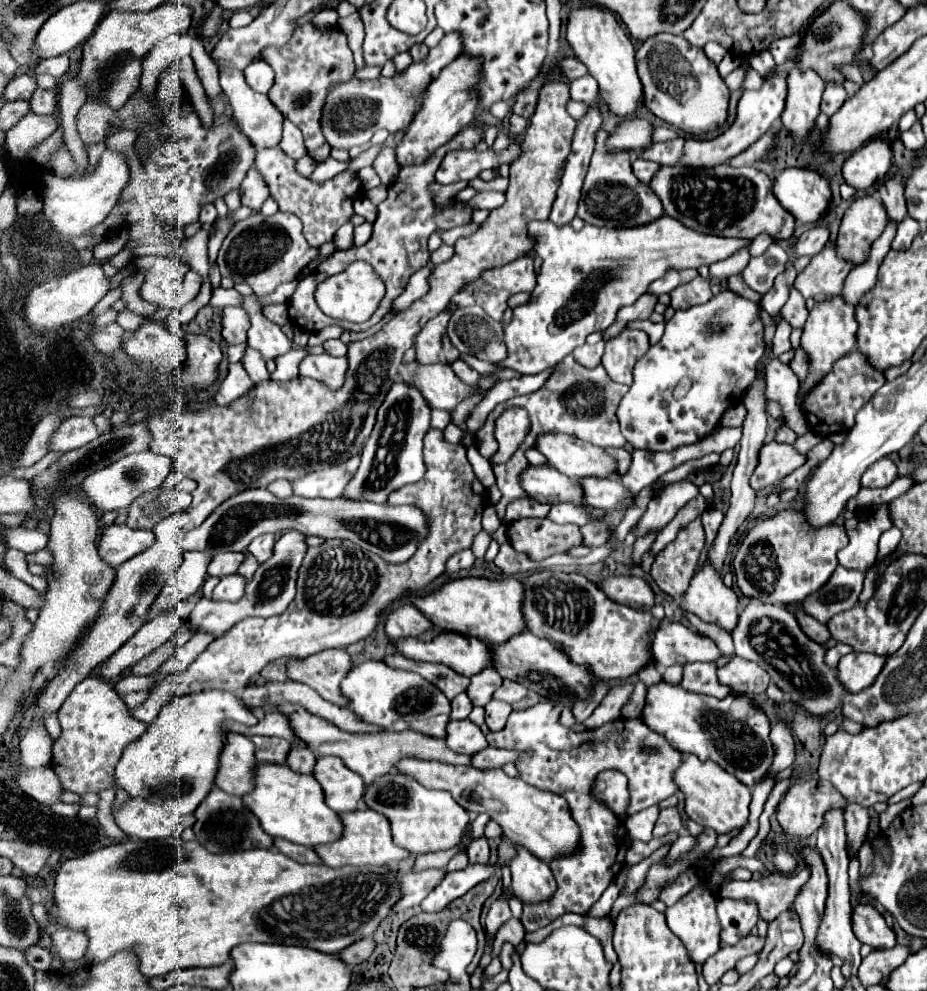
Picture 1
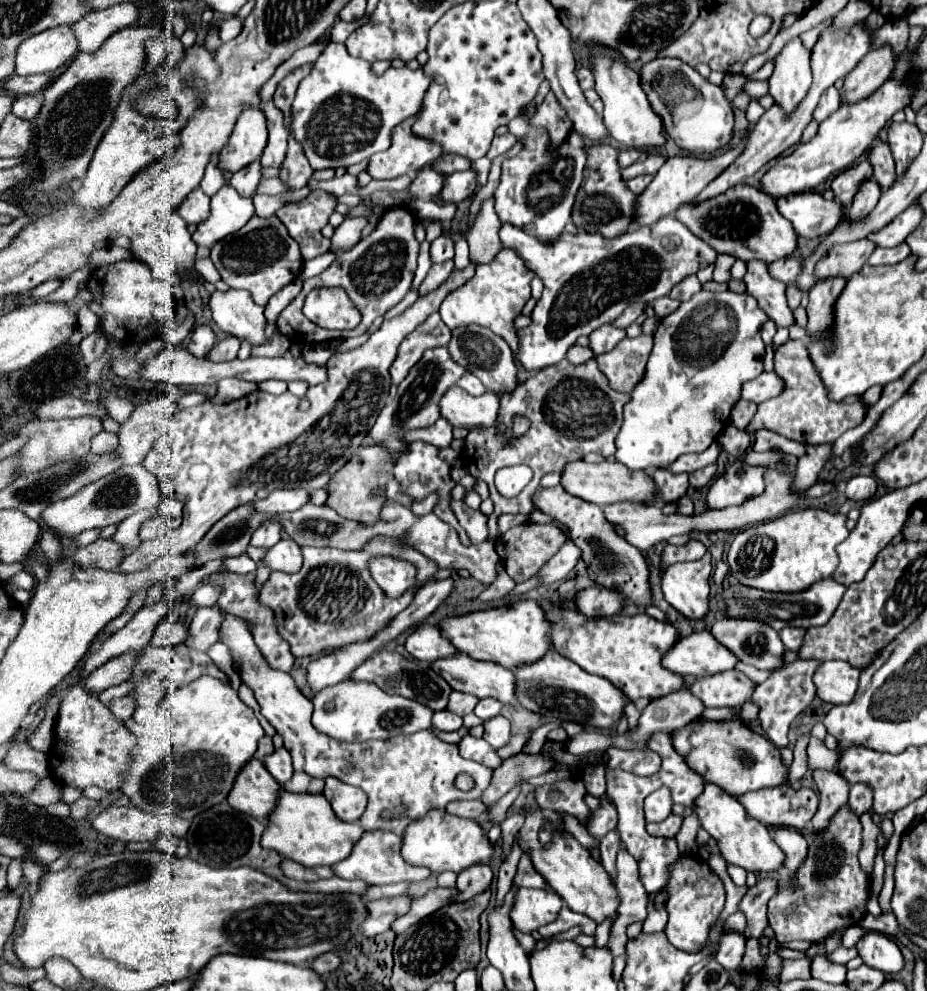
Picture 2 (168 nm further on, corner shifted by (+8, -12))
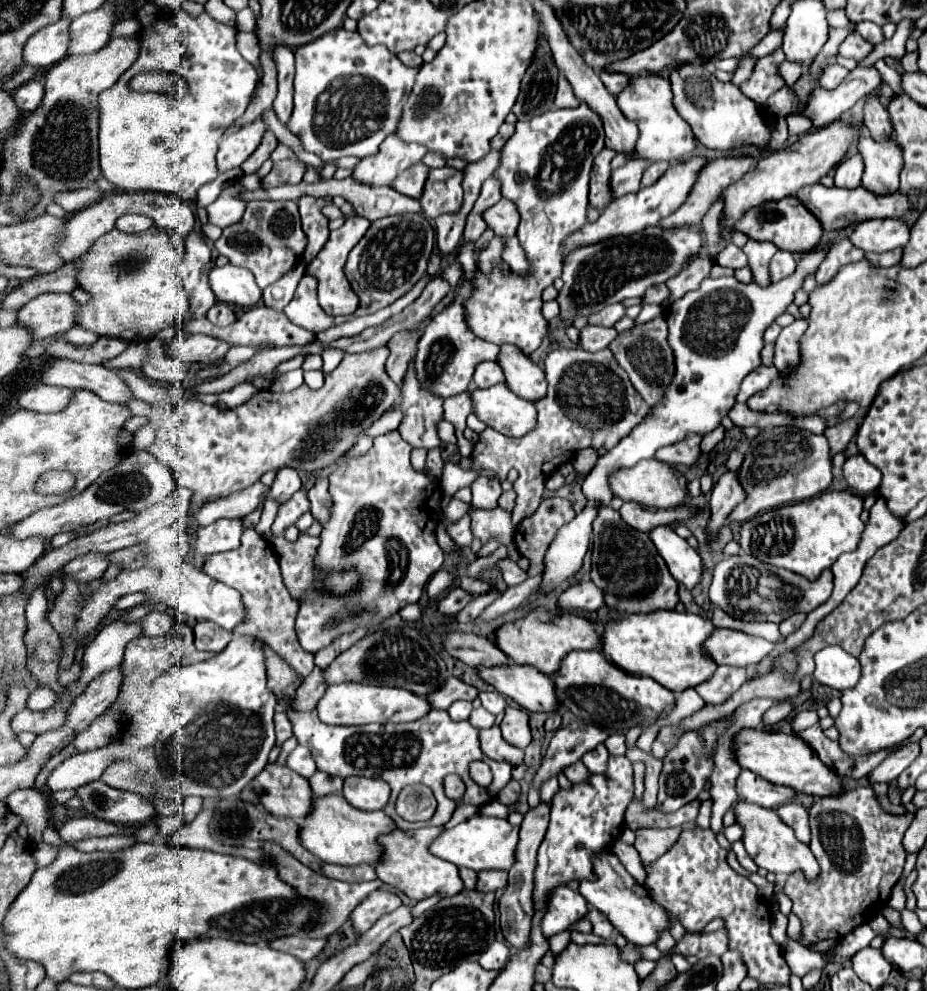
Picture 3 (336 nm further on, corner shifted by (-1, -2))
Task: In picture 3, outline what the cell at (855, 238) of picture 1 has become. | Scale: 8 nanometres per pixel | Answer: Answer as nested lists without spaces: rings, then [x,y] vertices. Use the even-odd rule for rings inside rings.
[[[861,135],[857,151],[863,157],[863,187],[877,195],[889,195],[899,189],[901,175],[901,147],[891,135],[887,141],[873,141],[871,135]]]

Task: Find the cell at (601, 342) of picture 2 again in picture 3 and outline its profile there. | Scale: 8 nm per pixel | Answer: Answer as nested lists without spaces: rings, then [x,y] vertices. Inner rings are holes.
[[[587,325],[579,331],[579,343],[585,351],[601,351],[605,349],[613,339],[617,337],[617,331],[613,327],[599,327],[599,325]]]

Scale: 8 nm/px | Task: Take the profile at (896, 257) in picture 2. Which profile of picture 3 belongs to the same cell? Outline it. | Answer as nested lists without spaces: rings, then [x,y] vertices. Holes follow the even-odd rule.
[[[893,249],[885,253],[865,253],[865,259],[875,267],[893,267],[901,261],[901,249]]]

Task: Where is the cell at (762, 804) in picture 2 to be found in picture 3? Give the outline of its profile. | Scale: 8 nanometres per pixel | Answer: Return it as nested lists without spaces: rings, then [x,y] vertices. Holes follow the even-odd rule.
[[[741,771],[735,783],[739,799],[745,799],[747,803],[755,803],[767,809],[777,809],[783,803],[787,803],[793,797],[793,789],[785,785],[769,783],[767,779],[759,779],[753,775],[753,771]]]

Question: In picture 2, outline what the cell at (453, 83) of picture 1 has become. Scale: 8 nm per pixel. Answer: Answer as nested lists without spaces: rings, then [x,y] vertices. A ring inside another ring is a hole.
[[[416,115],[396,125],[396,129],[392,131],[390,149],[370,157],[368,173],[374,179],[394,179],[400,175],[414,175],[420,167],[432,163],[442,155],[442,149],[432,145],[432,141],[412,137],[412,121],[416,121]]]

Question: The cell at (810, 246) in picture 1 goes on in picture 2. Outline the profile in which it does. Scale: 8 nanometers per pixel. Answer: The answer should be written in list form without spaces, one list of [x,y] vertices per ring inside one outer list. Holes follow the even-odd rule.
[[[786,257],[786,259],[770,263],[770,273],[772,273],[772,277],[776,277],[784,283],[792,283],[800,275],[800,265],[804,265],[804,259]]]

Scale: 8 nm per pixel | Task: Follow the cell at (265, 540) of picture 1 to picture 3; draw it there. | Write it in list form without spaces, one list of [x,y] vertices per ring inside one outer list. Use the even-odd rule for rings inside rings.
[[[281,467],[281,469],[277,469],[275,483],[271,485],[271,497],[273,499],[285,503],[299,489],[301,489],[301,477],[299,477],[297,469],[293,469],[293,467]]]

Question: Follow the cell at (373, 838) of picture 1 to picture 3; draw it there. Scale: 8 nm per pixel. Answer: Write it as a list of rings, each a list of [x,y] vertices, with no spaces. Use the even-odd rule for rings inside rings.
[[[423,827],[417,831],[393,831],[389,835],[381,837],[381,845],[385,847],[385,859],[375,867],[379,879],[405,893],[409,899],[413,901],[421,901],[427,899],[431,895],[441,895],[441,897],[453,897],[457,893],[463,891],[463,881],[459,877],[459,869],[457,865],[441,859],[441,857],[433,857],[429,851],[429,845],[433,843],[433,839],[443,831],[443,827]]]

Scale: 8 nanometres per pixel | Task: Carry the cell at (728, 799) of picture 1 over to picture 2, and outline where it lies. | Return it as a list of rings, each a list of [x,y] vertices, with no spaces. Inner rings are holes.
[[[708,781],[704,783],[702,795],[698,795],[694,801],[694,815],[698,817],[700,827],[706,829],[716,839],[718,849],[726,859],[726,863],[740,865],[748,871],[774,871],[782,867],[784,853],[770,839],[768,829],[760,821],[750,819],[746,809],[740,805],[740,801],[724,793],[724,789],[720,789],[718,785],[712,785]]]

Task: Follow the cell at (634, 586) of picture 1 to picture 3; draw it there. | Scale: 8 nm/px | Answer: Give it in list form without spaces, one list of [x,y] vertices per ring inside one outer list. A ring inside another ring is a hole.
[[[591,581],[589,583],[575,583],[567,587],[559,597],[559,613],[567,613],[571,609],[583,611],[597,611],[603,603],[603,591],[597,589]]]

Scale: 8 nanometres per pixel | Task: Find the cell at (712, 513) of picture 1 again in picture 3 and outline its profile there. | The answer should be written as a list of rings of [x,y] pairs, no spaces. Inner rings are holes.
[[[671,525],[655,527],[649,537],[655,543],[659,555],[665,559],[671,575],[687,589],[693,589],[699,583],[703,571],[703,559],[699,553],[685,539],[681,539]]]

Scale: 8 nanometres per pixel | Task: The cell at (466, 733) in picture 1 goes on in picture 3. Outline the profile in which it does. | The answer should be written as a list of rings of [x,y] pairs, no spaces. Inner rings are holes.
[[[497,725],[491,727],[491,729],[483,729],[481,731],[481,749],[489,759],[505,761],[505,763],[511,763],[513,767],[523,763],[523,751],[513,747],[513,745],[509,745],[503,739],[501,729]]]

